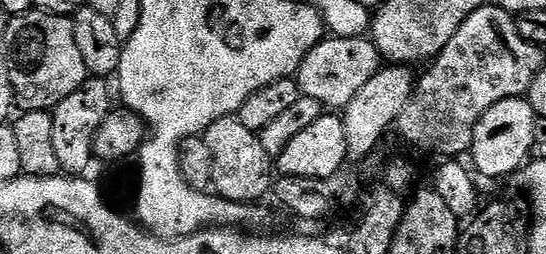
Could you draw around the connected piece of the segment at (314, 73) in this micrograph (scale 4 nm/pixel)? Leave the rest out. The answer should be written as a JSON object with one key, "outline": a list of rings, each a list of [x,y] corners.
{"outline":[[[366,36],[324,38],[304,58],[296,79],[303,96],[316,98],[326,110],[345,110],[348,102],[375,76],[384,61],[373,39]]]}

